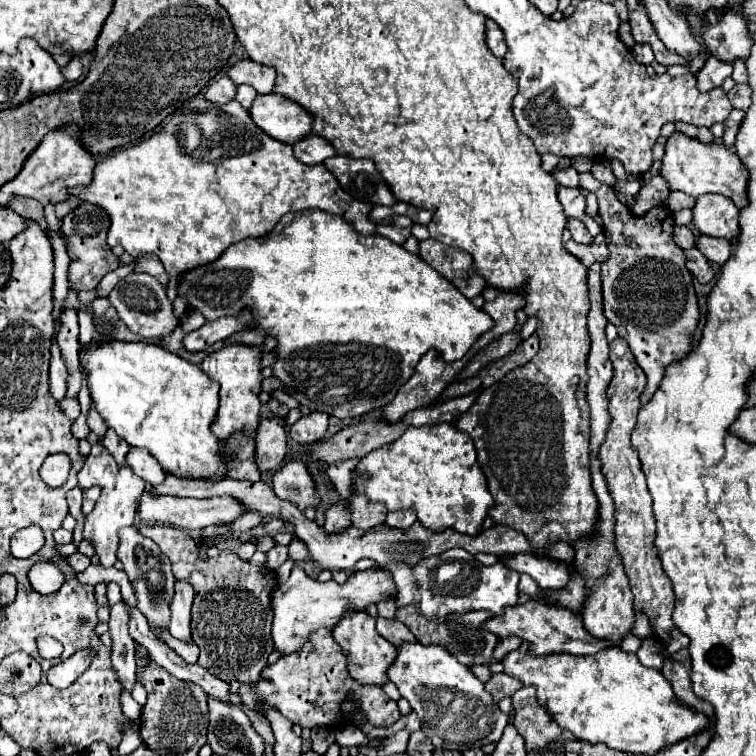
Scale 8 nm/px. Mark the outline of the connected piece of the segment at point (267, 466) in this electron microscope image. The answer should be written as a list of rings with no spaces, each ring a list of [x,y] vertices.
[[[272,418],[272,420],[262,420],[256,432],[256,452],[254,460],[258,470],[270,472],[280,466],[286,454],[286,426],[282,420]]]

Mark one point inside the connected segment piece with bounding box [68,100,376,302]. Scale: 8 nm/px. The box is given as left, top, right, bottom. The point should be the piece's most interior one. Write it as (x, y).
(184, 196)

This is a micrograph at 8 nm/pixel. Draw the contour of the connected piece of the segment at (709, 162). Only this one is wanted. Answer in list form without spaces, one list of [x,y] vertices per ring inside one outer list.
[[[682,132],[670,134],[664,144],[660,176],[668,182],[670,190],[680,190],[694,198],[708,192],[716,192],[734,200],[738,208],[746,206],[746,182],[748,182],[746,168],[742,166],[740,158],[720,142],[704,144],[698,138],[690,138]]]

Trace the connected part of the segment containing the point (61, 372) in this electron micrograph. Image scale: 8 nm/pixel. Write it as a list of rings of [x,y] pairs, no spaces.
[[[56,334],[52,336],[52,348],[50,348],[50,396],[54,400],[62,400],[66,394],[66,366],[62,362],[62,354],[56,342]]]

